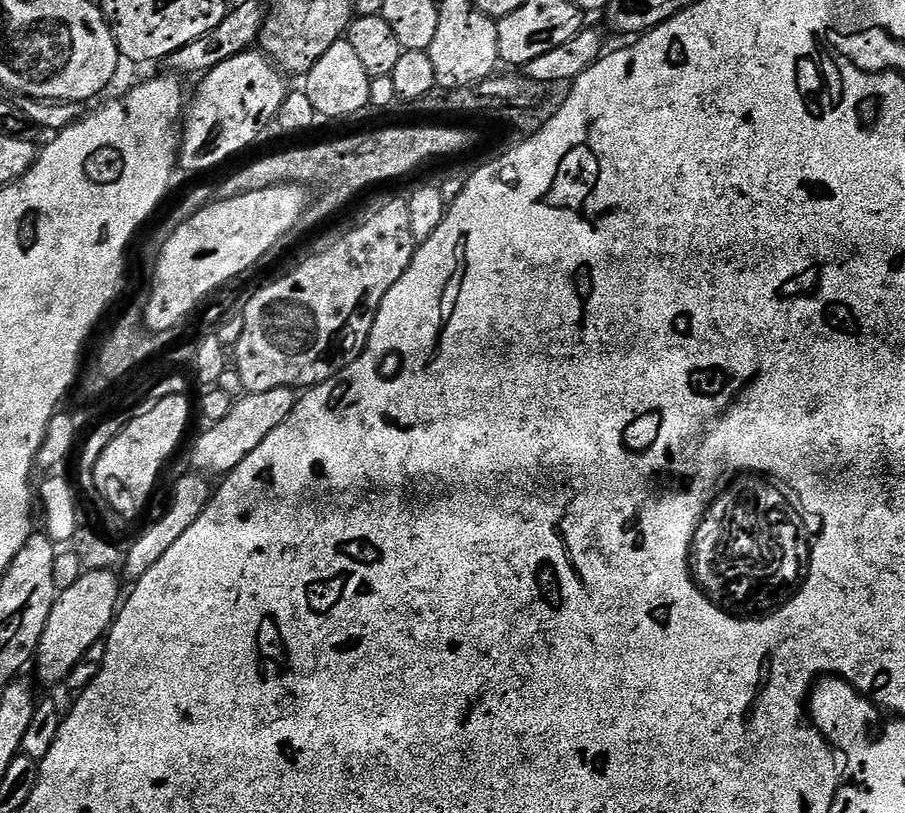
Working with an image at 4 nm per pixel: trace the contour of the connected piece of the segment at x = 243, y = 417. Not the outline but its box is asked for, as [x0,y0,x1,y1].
[192,388,298,478]

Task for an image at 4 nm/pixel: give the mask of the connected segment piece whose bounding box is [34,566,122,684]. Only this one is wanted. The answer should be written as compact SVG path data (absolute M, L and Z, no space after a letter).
M93 567L85 571L74 582L74 586L63 589L57 595L56 604L50 610L46 630L34 657L34 668L48 684L67 681L76 663L90 650L90 646L101 643L112 627L112 621L122 604L120 580L107 567Z

